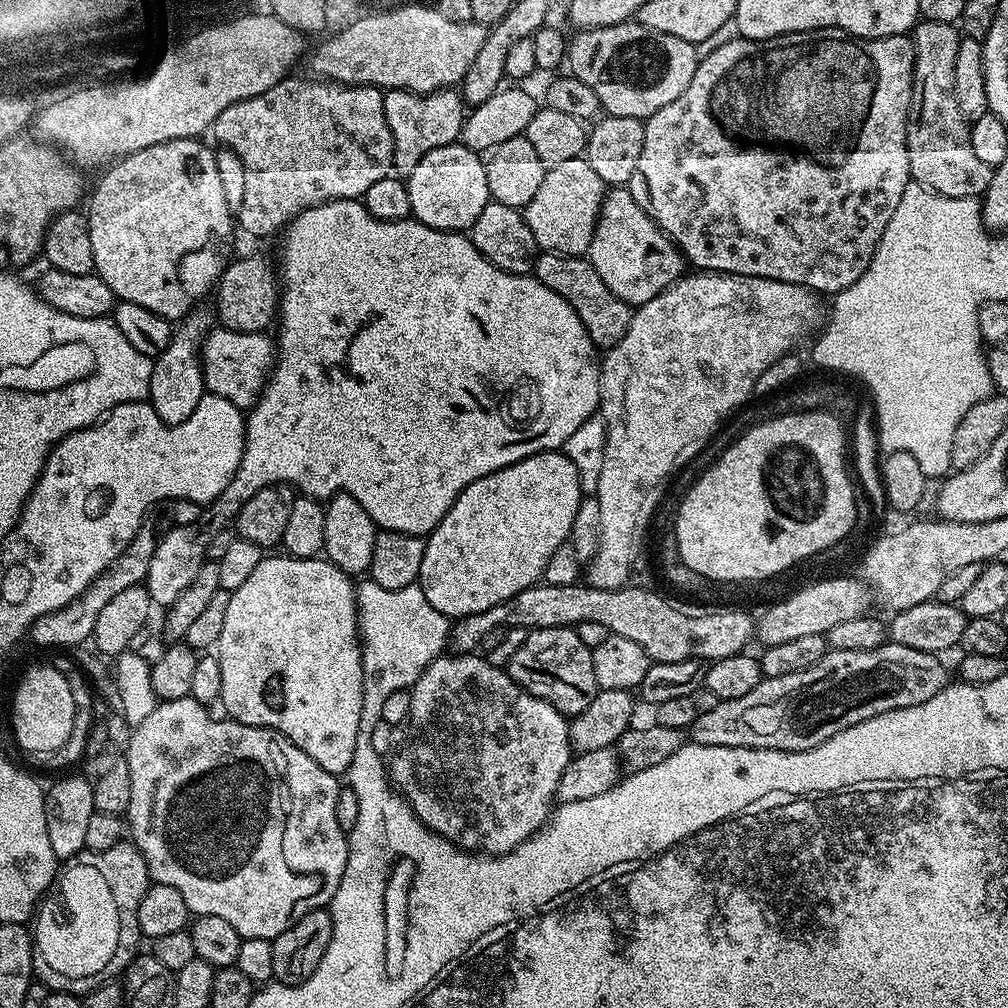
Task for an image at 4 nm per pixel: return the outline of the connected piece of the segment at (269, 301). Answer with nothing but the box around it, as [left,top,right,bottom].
[214,256,282,332]

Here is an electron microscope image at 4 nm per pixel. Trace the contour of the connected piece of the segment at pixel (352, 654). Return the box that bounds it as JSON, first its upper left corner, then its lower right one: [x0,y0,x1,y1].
[214,554,362,774]

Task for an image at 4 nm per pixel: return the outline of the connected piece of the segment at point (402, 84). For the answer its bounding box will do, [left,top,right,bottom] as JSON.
[311,4,488,92]

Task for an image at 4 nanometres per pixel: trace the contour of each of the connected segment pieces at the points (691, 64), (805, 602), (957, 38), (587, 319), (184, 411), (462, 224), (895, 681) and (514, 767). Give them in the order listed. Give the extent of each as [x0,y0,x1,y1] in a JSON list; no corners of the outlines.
[[566,22,698,120],[754,574,874,648],[908,19,994,198],[534,251,633,350],[147,311,210,424],[406,142,490,232],[686,642,950,752],[387,654,574,856]]

